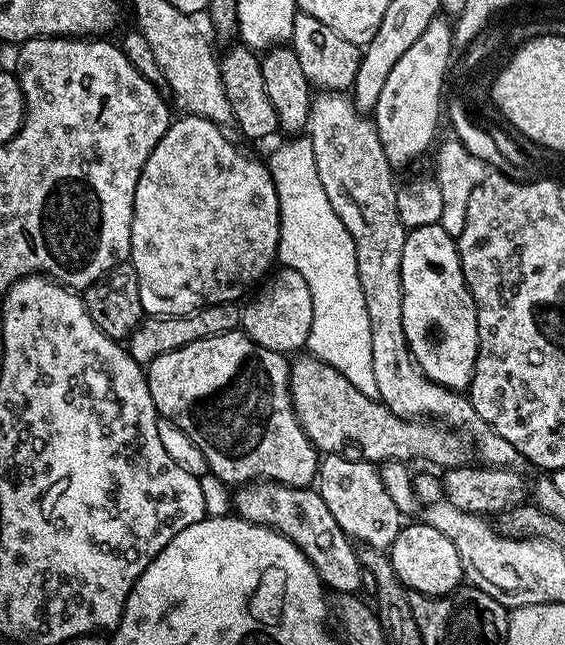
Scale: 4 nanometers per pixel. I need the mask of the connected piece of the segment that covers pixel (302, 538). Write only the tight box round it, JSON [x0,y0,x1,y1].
[232,480,365,594]

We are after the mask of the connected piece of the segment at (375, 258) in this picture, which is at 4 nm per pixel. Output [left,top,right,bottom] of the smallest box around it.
[306,90,522,469]

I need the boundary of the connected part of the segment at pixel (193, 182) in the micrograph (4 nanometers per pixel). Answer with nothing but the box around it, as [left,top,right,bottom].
[130,115,280,316]

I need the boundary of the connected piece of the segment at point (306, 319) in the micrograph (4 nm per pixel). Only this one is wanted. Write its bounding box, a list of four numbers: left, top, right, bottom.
[241,267,313,354]

